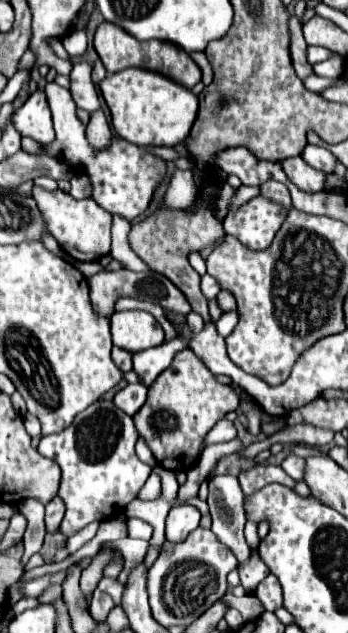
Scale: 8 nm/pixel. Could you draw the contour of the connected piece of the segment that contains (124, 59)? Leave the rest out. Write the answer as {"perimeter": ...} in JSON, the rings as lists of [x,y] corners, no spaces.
{"perimeter":[[[102,22],[98,26],[96,36],[94,36],[94,48],[96,48],[102,64],[106,66],[108,74],[130,68],[130,66],[140,66],[146,70],[158,70],[160,74],[164,74],[188,88],[194,88],[202,78],[202,72],[196,66],[196,62],[184,50],[180,50],[178,46],[172,46],[172,42],[156,42],[156,40],[140,42],[140,40],[132,38],[126,30],[112,26],[112,22]]]}

